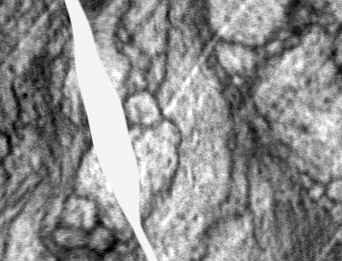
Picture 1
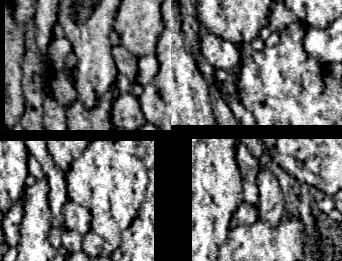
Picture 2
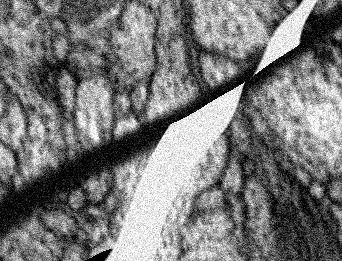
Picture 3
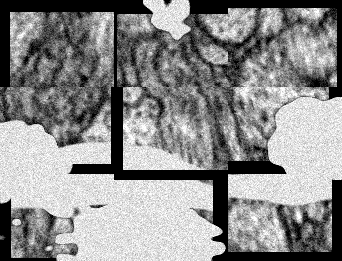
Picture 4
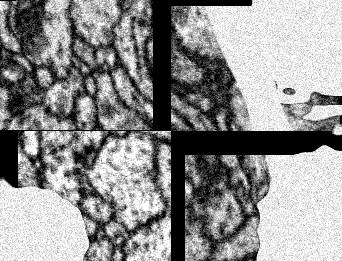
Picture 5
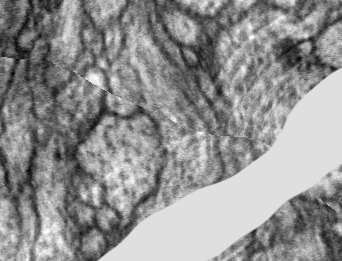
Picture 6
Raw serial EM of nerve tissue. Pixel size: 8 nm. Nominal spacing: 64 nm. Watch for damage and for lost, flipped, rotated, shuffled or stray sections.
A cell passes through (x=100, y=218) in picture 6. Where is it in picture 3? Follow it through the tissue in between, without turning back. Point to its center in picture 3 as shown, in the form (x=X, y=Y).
(x=78, y=200)

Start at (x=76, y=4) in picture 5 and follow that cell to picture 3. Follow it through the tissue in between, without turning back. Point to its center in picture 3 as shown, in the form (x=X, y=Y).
(x=134, y=61)

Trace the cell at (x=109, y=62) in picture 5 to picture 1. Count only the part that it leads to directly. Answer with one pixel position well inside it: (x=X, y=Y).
(x=156, y=71)

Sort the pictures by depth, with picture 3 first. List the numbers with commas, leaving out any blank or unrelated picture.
3, 1, 2, 6, 4, 5

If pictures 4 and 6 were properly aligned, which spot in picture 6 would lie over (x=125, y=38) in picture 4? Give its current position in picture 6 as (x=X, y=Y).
(x=95, y=24)

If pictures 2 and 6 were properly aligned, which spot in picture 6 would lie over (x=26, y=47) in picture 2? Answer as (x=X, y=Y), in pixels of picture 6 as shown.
(x=0, y=32)

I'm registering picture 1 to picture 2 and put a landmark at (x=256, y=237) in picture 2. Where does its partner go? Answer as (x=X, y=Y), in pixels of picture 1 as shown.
(x=247, y=226)

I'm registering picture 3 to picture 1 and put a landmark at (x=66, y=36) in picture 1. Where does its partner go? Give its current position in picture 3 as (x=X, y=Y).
(x=68, y=46)

